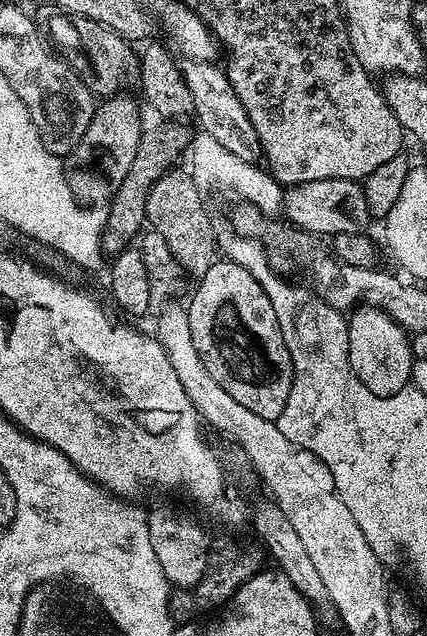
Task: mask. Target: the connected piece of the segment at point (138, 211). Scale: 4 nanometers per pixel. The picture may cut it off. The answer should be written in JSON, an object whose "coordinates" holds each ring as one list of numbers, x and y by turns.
{"coordinates":[[157,122,153,129,146,131,139,142,139,150,135,154,135,162,131,162,131,170,127,170,127,174,123,178,121,184,116,185,115,191,112,193,111,199,107,204,106,226,102,232,101,250,105,254,116,254,122,252,125,248,130,247,138,239,139,233,146,227,145,207,147,206,148,192,161,175,169,169,172,169,177,159,186,155,191,139,191,131,185,125,185,122]]}

